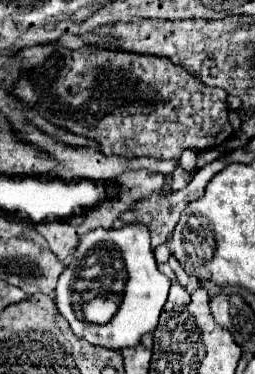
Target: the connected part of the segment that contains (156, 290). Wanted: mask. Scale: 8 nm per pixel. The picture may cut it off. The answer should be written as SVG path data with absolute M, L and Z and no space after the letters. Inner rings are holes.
M131 224L131 226L123 226L123 228L119 228L119 230L103 230L103 228L93 230L93 232L91 232L91 238L97 238L97 240L113 240L113 246L117 248L117 254L119 254L117 258L121 258L121 260L125 262L127 282L125 282L123 300L121 300L121 304L119 304L117 314L115 314L107 324L101 324L101 326L99 326L99 324L91 324L91 322L87 322L87 320L79 320L79 318L75 316L73 306L69 306L69 308L71 308L69 312L67 312L67 310L63 312L63 308L61 308L61 314L67 318L69 326L71 326L73 332L75 332L75 336L79 336L79 338L83 338L83 340L87 340L87 342L91 342L91 344L95 344L95 346L103 346L103 348L109 348L109 350L123 350L123 348L137 346L137 344L141 344L141 338L143 338L145 334L151 334L151 332L157 328L157 322L159 322L159 316L161 316L161 312L163 312L163 306L165 306L165 302L167 302L167 292L169 292L169 280L167 280L167 276L163 276L163 274L157 270L157 262L155 262L151 244L149 244L149 232L147 232L147 228L143 228L141 224Z

